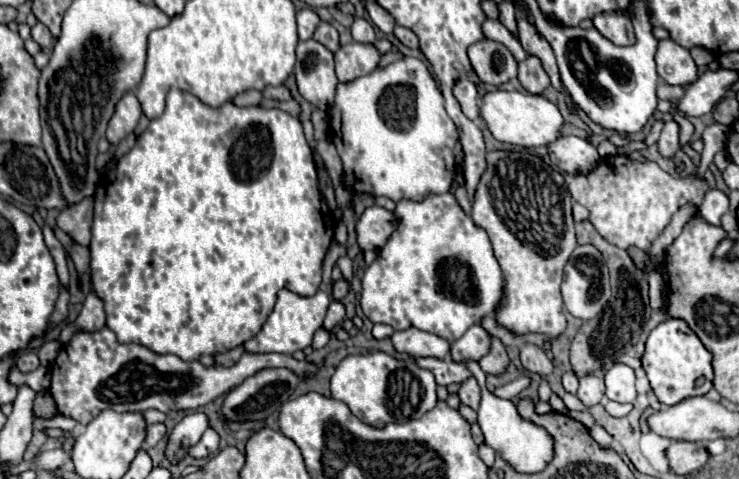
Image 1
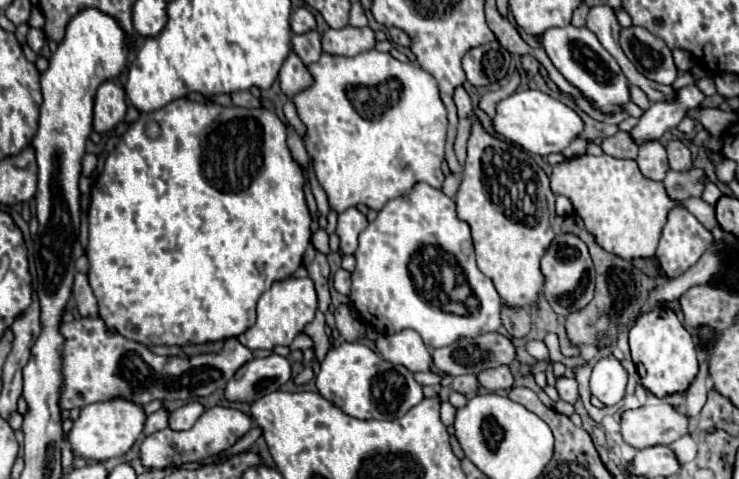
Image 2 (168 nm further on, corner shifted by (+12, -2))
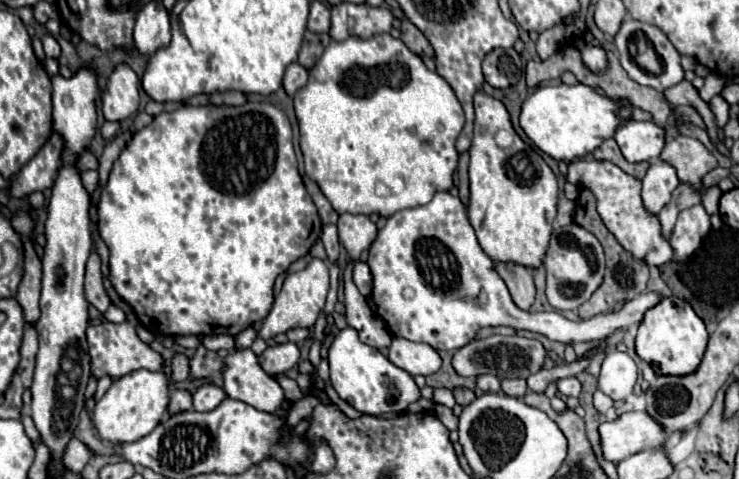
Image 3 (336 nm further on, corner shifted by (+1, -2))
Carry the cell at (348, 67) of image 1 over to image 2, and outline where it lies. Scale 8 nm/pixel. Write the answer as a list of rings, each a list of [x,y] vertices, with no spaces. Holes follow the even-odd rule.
[[[346,26],[342,30],[326,30],[322,34],[322,48],[326,54],[340,54],[354,58],[356,54],[362,54],[364,50],[372,50],[376,44],[374,32],[366,28],[352,28]]]

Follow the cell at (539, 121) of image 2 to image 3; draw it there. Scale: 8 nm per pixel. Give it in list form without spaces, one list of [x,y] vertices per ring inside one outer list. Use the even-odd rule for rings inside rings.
[[[559,84],[537,88],[521,106],[519,124],[525,134],[551,158],[555,160],[573,160],[583,158],[601,146],[607,138],[613,138],[617,128],[623,124],[619,110],[631,106],[627,98],[609,98],[599,94],[593,86],[587,84]]]

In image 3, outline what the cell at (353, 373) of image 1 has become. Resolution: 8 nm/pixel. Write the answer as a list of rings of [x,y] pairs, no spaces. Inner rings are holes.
[[[347,326],[333,336],[329,346],[329,368],[331,368],[331,386],[337,394],[349,402],[361,414],[385,414],[385,412],[405,412],[407,406],[419,400],[419,388],[405,370],[391,364],[379,350],[363,344],[357,336],[357,330]]]

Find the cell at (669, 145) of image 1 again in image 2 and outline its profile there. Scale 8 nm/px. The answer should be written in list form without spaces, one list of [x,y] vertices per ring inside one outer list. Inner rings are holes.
[[[652,140],[652,142],[644,142],[640,146],[638,158],[636,158],[642,174],[646,178],[652,180],[664,180],[668,168],[668,158],[666,158],[666,150],[664,144],[660,144],[660,140]]]

